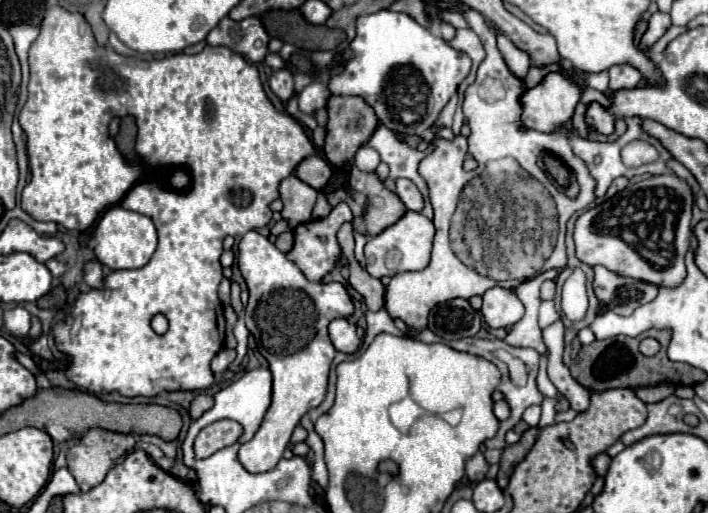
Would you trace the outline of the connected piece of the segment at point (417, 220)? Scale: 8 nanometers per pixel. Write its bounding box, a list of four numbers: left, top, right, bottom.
[364,212,434,278]

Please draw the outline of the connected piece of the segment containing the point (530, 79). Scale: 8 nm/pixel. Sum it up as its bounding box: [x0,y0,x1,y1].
[524,62,560,88]

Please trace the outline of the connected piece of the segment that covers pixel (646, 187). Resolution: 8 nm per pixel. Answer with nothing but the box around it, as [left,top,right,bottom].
[576,174,692,288]

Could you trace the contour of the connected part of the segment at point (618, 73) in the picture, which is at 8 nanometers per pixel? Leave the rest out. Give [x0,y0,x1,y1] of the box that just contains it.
[610,64,642,90]

